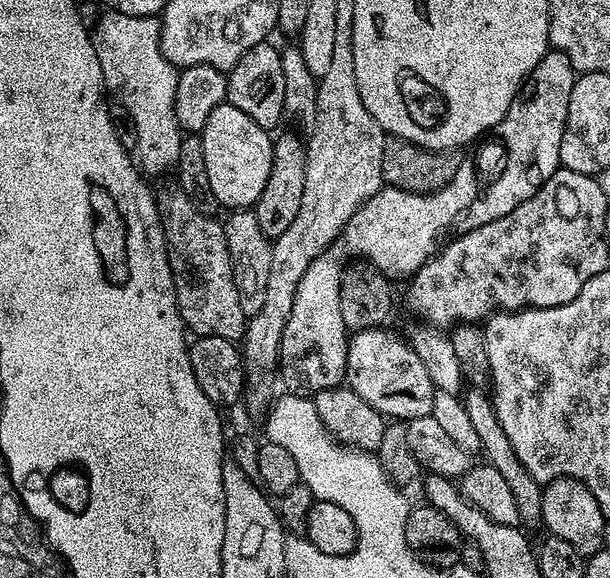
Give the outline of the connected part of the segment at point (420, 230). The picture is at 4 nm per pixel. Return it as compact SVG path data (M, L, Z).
M549 50L541 58L541 62L537 62L537 66L523 81L519 95L509 106L505 118L493 129L493 136L499 139L499 152L503 155L499 160L499 172L495 172L494 146L480 143L479 153L475 156L475 165L463 162L456 176L443 188L435 192L411 192L409 189L383 186L379 192L360 205L334 243L312 262L297 284L293 310L281 334L277 369L278 375L280 377L283 375L283 384L287 387L284 389L288 393L311 398L321 390L338 388L344 383L347 374L349 330L341 318L341 278L348 261L358 258L378 268L388 278L396 278L395 276L410 278L419 271L422 264L426 264L436 252L440 251L441 241L444 238L454 237L457 230L468 223L466 220L470 216L470 227L485 226L489 222L497 222L497 218L505 218L509 210L517 210L521 202L537 194L539 187L561 167L559 143L561 134L565 130L565 114L569 106L569 94L573 94L576 75L575 67L571 65L569 58L565 58L565 54L560 52Z

